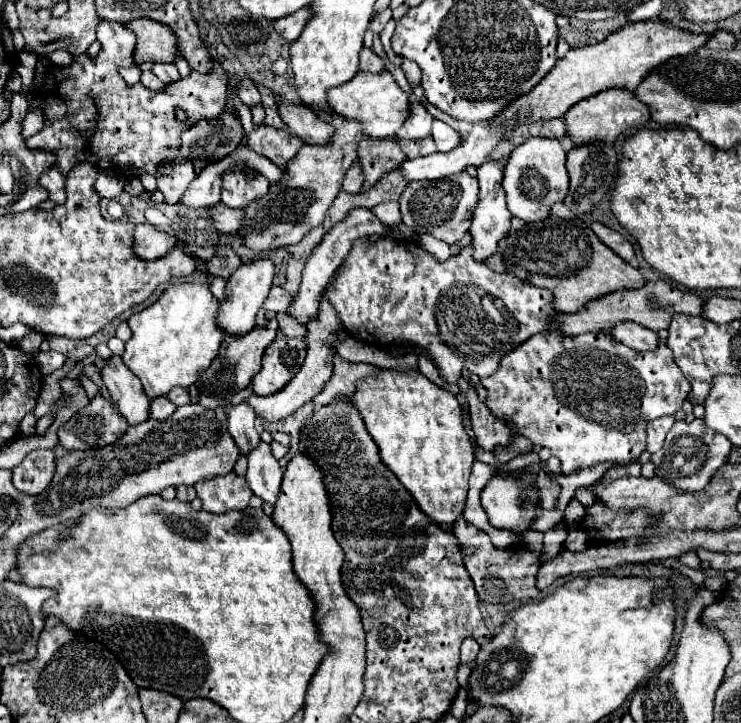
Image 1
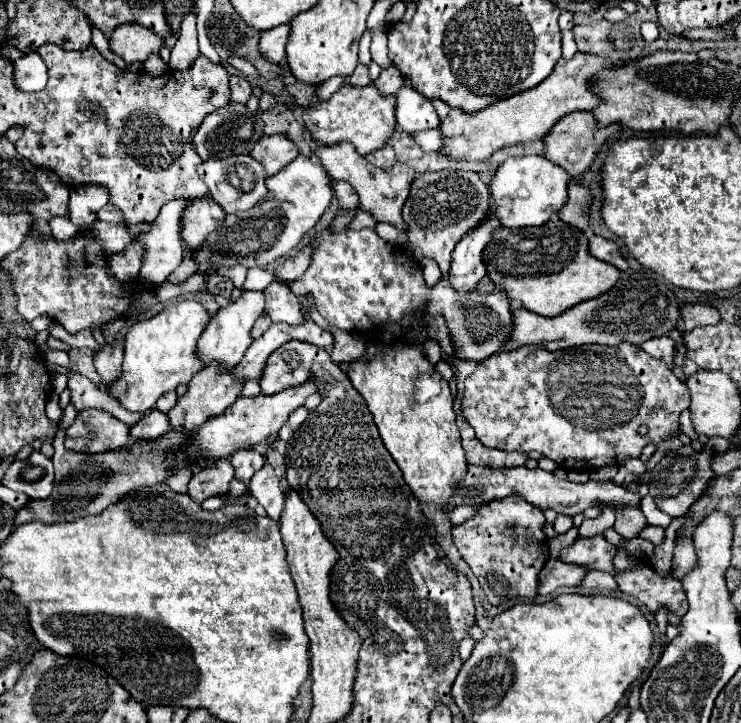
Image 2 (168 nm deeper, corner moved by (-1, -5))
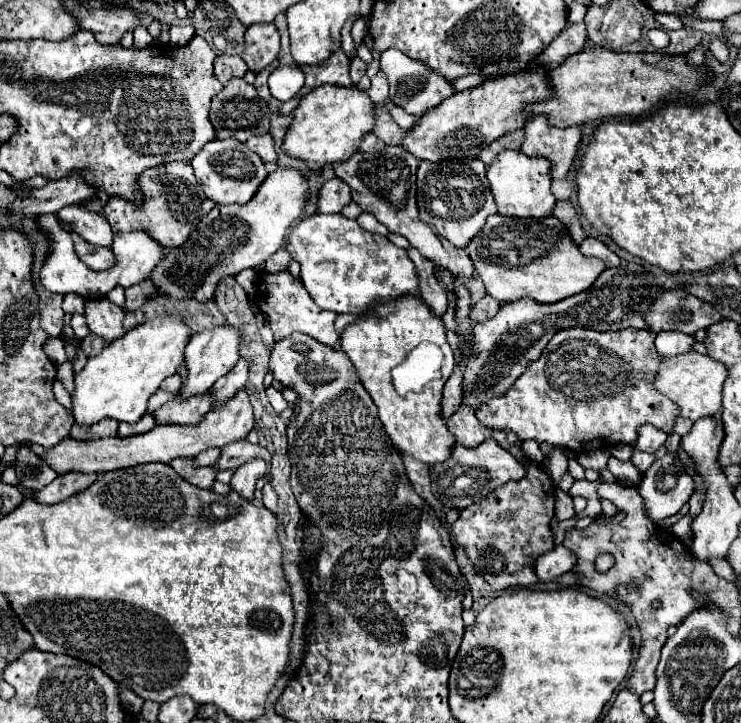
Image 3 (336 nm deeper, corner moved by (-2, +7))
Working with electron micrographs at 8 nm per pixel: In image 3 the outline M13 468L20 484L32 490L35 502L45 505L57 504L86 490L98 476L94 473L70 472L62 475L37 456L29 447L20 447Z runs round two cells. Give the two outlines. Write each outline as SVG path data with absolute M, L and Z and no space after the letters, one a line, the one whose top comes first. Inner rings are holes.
M20 447L13 468L20 484L32 491L37 491L56 479L58 473L37 456L29 447Z
M70 472L56 477L50 484L44 488L32 491L35 502L45 505L57 504L74 496L82 490L86 490L96 481L98 476L94 473L83 474L80 472Z

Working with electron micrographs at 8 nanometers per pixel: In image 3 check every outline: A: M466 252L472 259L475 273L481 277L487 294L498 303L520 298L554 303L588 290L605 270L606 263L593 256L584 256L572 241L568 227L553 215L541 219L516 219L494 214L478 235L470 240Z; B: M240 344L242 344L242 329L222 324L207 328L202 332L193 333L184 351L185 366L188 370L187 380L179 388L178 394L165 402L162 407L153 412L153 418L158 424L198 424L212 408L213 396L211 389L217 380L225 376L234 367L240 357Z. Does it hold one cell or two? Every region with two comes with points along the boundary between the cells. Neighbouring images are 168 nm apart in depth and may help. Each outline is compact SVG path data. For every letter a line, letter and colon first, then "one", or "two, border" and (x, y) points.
A: one
B: two, border (210, 391), (194, 394), (187, 398), (178, 394)

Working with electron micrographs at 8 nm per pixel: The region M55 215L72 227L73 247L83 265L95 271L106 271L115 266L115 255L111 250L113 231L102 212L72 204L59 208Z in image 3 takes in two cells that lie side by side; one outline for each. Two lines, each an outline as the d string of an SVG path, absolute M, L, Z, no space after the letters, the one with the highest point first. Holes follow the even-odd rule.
M72 204L59 208L55 215L70 224L71 230L82 236L87 243L111 248L113 231L102 212L93 212L82 204Z
M73 231L70 236L77 257L90 270L106 271L115 266L115 255L111 248L91 245L86 240L83 240L82 236Z

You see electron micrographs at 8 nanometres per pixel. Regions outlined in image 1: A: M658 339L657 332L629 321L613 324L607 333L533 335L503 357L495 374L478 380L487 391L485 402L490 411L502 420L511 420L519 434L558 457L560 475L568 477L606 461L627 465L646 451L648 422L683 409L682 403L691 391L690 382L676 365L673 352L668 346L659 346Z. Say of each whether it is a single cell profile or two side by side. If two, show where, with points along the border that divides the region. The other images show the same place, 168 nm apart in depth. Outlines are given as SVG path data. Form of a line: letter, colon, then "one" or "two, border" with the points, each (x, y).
A: two, border (606, 333), (617, 341), (637, 350), (652, 350), (658, 346)

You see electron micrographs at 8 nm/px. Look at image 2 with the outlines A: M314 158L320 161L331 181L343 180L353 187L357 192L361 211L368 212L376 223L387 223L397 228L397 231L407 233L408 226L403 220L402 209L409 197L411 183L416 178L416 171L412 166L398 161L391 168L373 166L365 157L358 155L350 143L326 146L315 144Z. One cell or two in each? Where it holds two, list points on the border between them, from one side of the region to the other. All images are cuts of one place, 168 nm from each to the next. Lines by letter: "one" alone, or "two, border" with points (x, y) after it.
A: one

